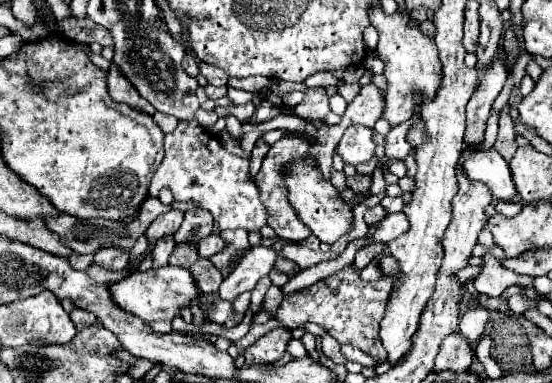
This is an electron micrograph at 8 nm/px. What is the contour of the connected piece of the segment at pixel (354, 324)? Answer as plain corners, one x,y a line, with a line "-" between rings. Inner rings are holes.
345,267
343,271
283,299
275,317
283,321
289,329
301,329
307,321
317,323
339,343
349,343
361,349
365,355
373,357
375,363
385,363
387,352
381,343
379,328
392,287
391,278
363,281
353,267

